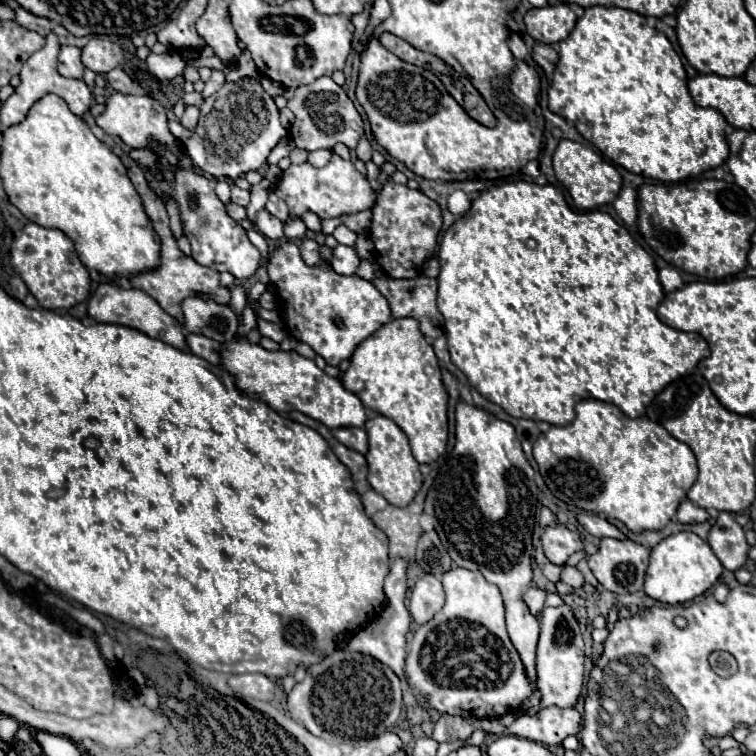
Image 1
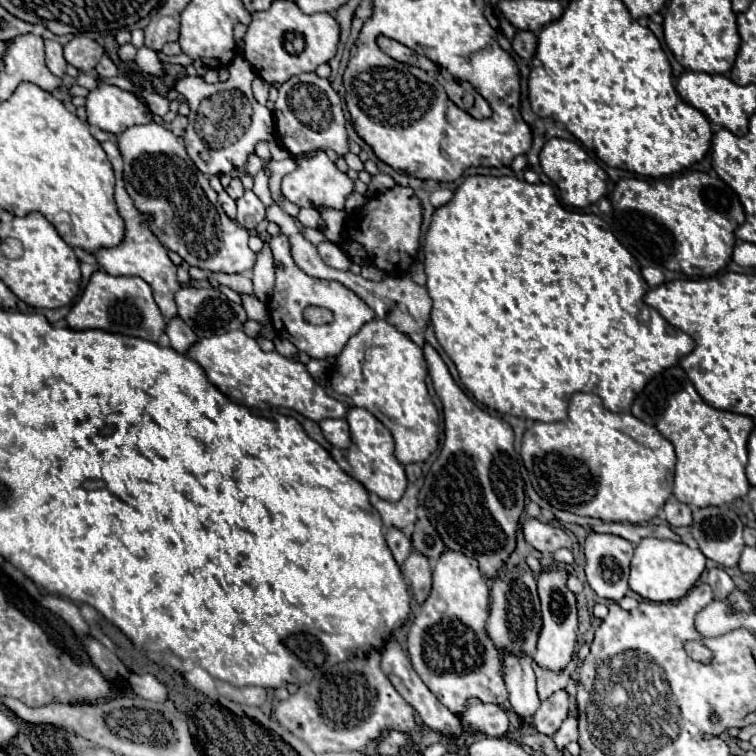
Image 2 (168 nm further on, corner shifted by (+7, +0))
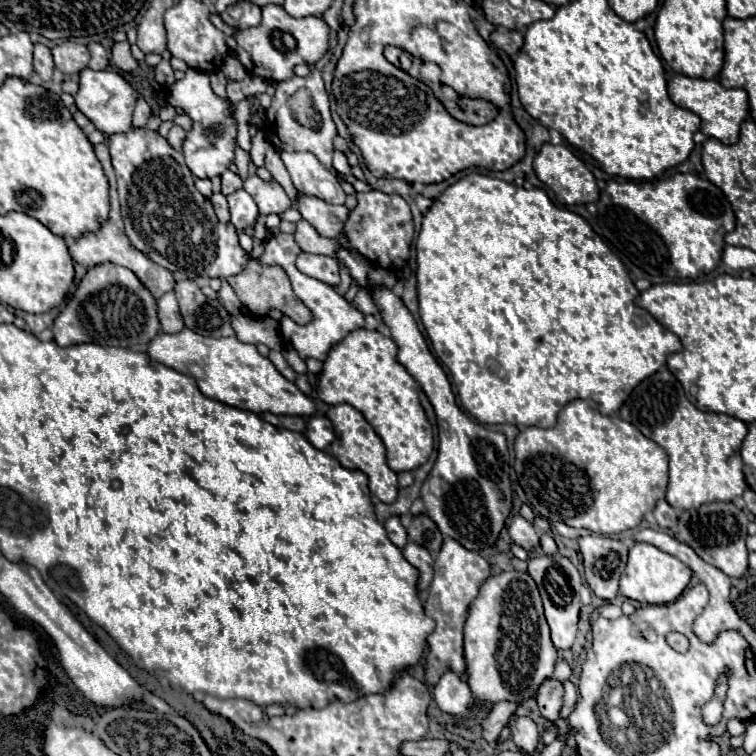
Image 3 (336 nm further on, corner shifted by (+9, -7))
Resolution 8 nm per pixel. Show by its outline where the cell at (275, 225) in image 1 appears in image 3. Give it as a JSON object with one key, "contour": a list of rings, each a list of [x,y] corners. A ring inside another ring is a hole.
{"contour":[[[236,190],[228,196],[228,206],[232,214],[232,224],[238,232],[250,232],[258,218],[258,206],[246,190]]]}

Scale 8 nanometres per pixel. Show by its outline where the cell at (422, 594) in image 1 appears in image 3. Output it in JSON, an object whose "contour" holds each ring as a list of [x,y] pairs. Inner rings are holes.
{"contour":[[[408,542],[404,546],[402,554],[418,570],[416,588],[418,588],[418,592],[424,592],[430,586],[430,582],[432,582],[432,564],[434,564],[432,554],[424,546],[418,546],[414,542]]]}

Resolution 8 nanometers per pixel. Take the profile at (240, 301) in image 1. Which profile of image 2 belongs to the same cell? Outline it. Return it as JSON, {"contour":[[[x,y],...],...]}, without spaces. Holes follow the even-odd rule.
{"contour":[[[242,329],[198,339],[186,351],[186,357],[196,361],[204,369],[208,381],[216,385],[234,403],[256,409],[266,409],[266,405],[286,407],[298,411],[300,415],[312,421],[322,421],[330,417],[342,419],[348,411],[344,403],[334,397],[328,397],[326,391],[318,383],[314,383],[314,379],[300,361],[286,359],[276,351],[262,351],[256,339],[248,337]]]}

